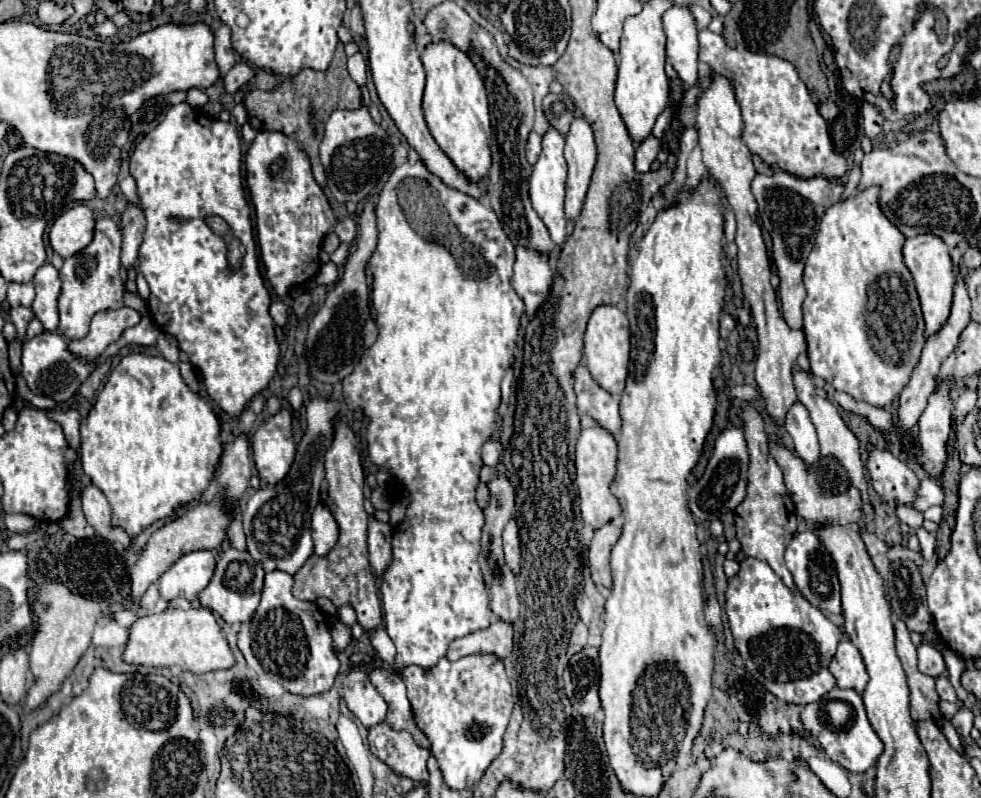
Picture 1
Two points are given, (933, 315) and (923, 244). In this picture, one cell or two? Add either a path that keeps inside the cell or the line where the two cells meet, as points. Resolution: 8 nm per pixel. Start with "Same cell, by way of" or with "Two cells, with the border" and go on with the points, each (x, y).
Same cell, by way of (940, 280)

